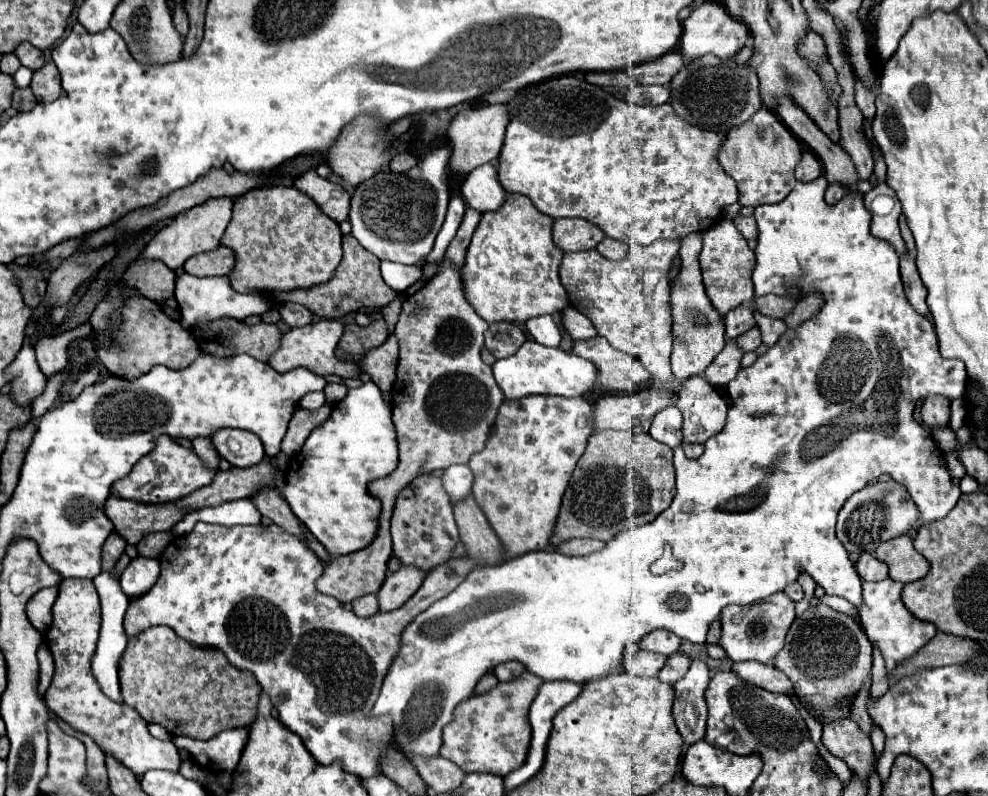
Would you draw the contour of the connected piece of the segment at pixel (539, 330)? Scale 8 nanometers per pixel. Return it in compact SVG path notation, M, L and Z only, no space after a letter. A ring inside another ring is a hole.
M550 315L528 319L526 329L534 337L534 341L538 341L540 345L546 345L546 347L558 347L560 345L560 331L558 331L558 325L554 323L554 319Z

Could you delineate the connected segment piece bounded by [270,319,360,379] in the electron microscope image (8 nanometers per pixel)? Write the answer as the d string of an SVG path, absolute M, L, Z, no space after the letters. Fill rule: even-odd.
M320 319L316 323L310 323L306 327L300 327L300 329L292 329L288 333L284 333L284 339L282 339L282 345L280 349L270 357L270 365L280 371L280 373L286 373L294 367L306 367L310 369L312 373L316 375L340 375L344 379L358 379L360 377L360 369L358 365L354 365L352 361L338 361L334 357L334 349L344 333L344 323L342 321L328 321L328 319Z

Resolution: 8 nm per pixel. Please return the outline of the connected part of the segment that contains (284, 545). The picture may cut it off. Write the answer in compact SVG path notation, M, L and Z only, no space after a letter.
M208 525L196 527L172 543L160 555L160 577L156 585L128 605L124 629L126 635L136 637L152 625L168 625L178 637L196 647L220 649L228 661L252 673L262 691L272 697L272 705L280 713L280 721L300 735L306 749L320 765L340 763L344 771L362 779L380 773L380 751L396 747L392 739L392 721L388 715L372 719L370 711L378 699L382 681L400 651L400 635L404 627L434 601L446 597L456 589L464 577L478 567L470 557L450 559L432 569L420 589L396 611L376 613L372 617L356 617L344 609L334 597L322 595L316 589L316 579L322 577L324 567L320 559L296 535L286 533L278 525Z

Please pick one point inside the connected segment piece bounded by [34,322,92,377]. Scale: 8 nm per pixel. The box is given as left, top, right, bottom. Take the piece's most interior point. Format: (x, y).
(52, 354)

